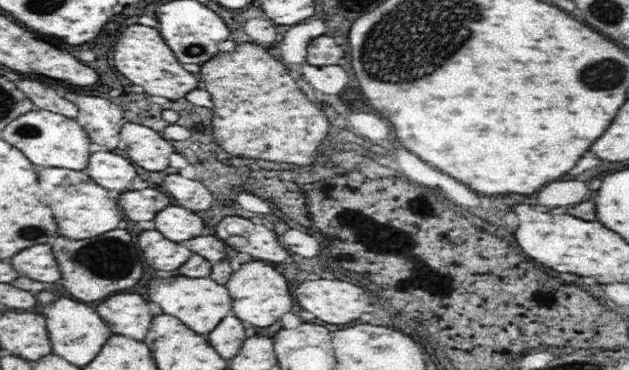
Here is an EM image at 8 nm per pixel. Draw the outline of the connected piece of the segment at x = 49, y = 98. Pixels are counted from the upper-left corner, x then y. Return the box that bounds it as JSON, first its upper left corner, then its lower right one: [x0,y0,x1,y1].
[16,78,78,120]

